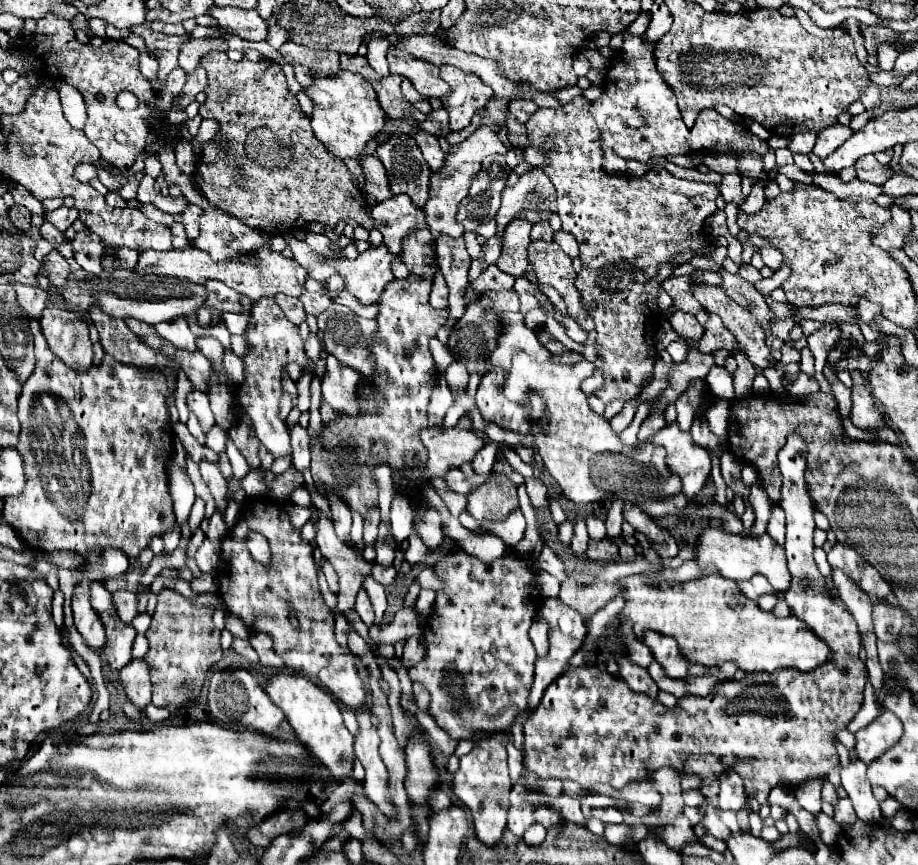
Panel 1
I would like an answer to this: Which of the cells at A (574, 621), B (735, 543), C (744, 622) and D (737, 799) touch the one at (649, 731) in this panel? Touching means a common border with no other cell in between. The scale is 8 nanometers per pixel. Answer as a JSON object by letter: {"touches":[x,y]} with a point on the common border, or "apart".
{"A":{"touches":[545,690]},"B":{"touches":[788,570]},"C":{"touches":[818,638]},"D":{"touches":[743,787]}}

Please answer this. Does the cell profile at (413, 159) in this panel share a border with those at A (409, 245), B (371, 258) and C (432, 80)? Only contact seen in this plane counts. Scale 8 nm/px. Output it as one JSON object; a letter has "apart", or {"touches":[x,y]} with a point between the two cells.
{"A":"apart","B":"apart","C":"apart"}

